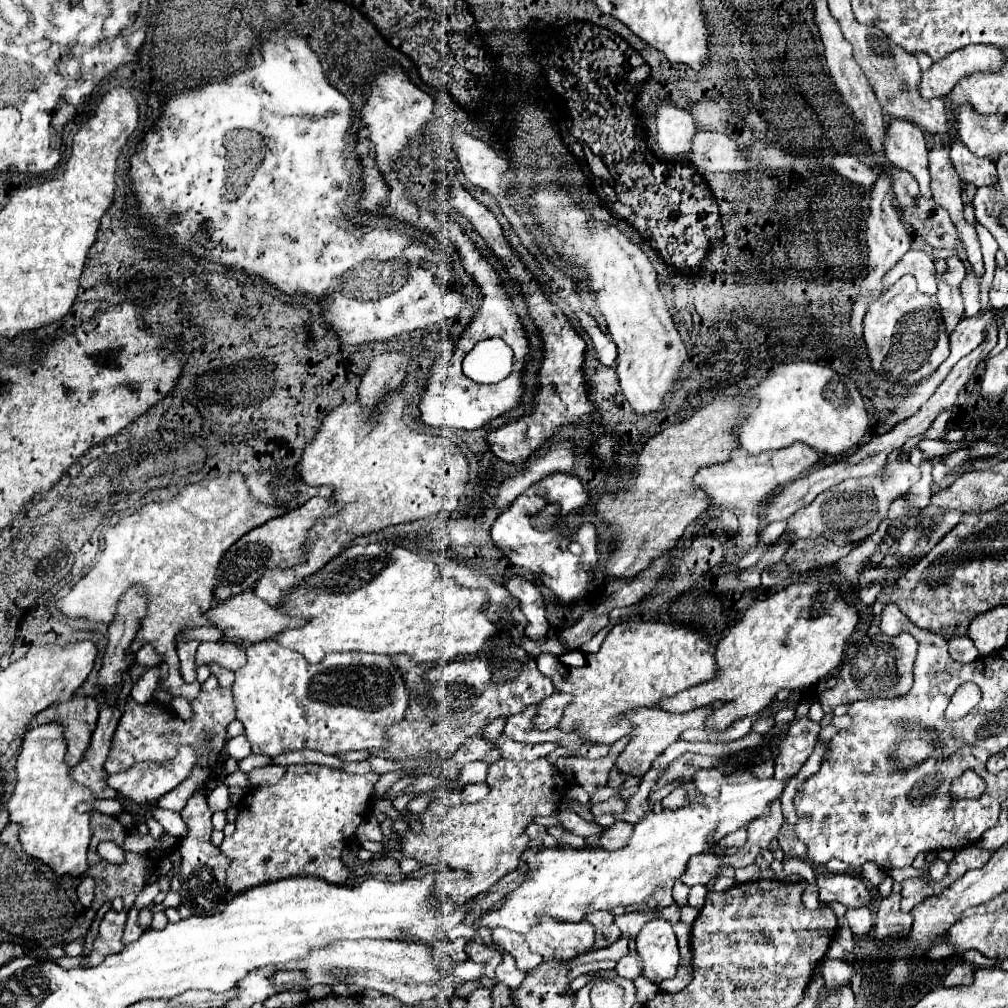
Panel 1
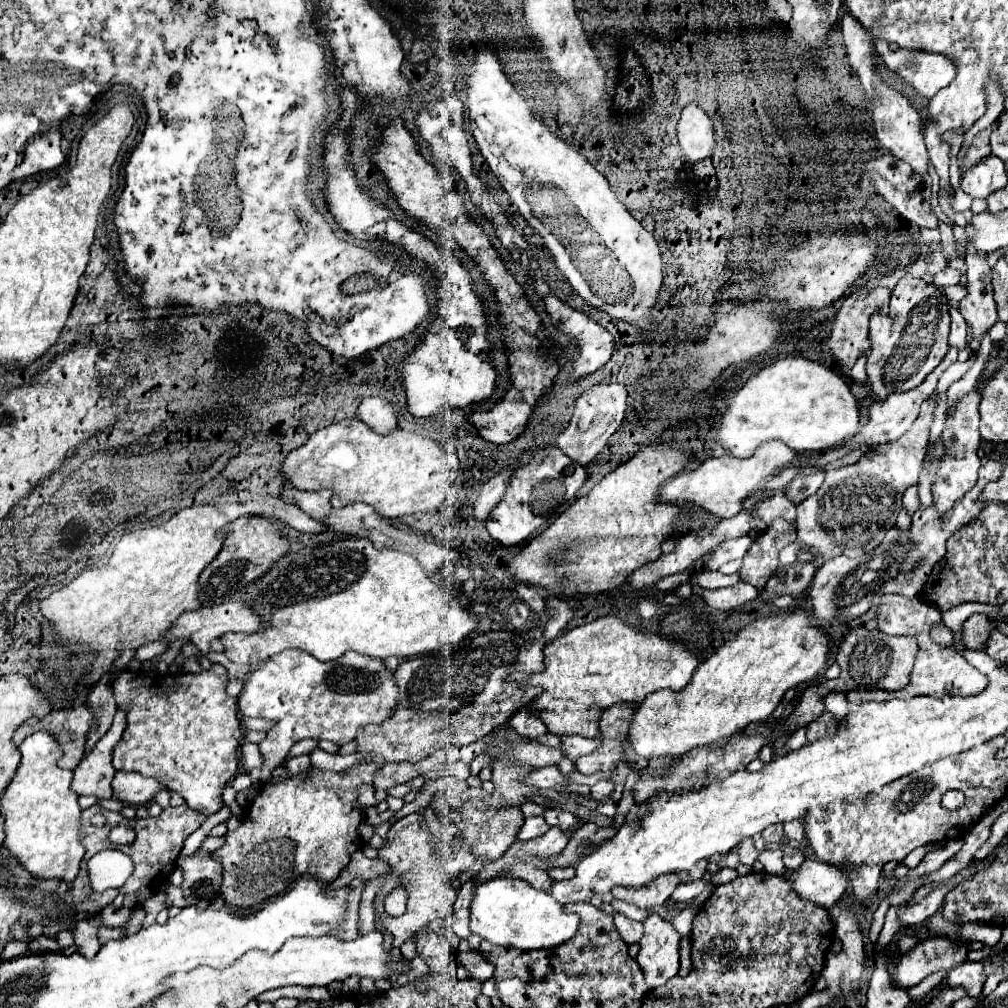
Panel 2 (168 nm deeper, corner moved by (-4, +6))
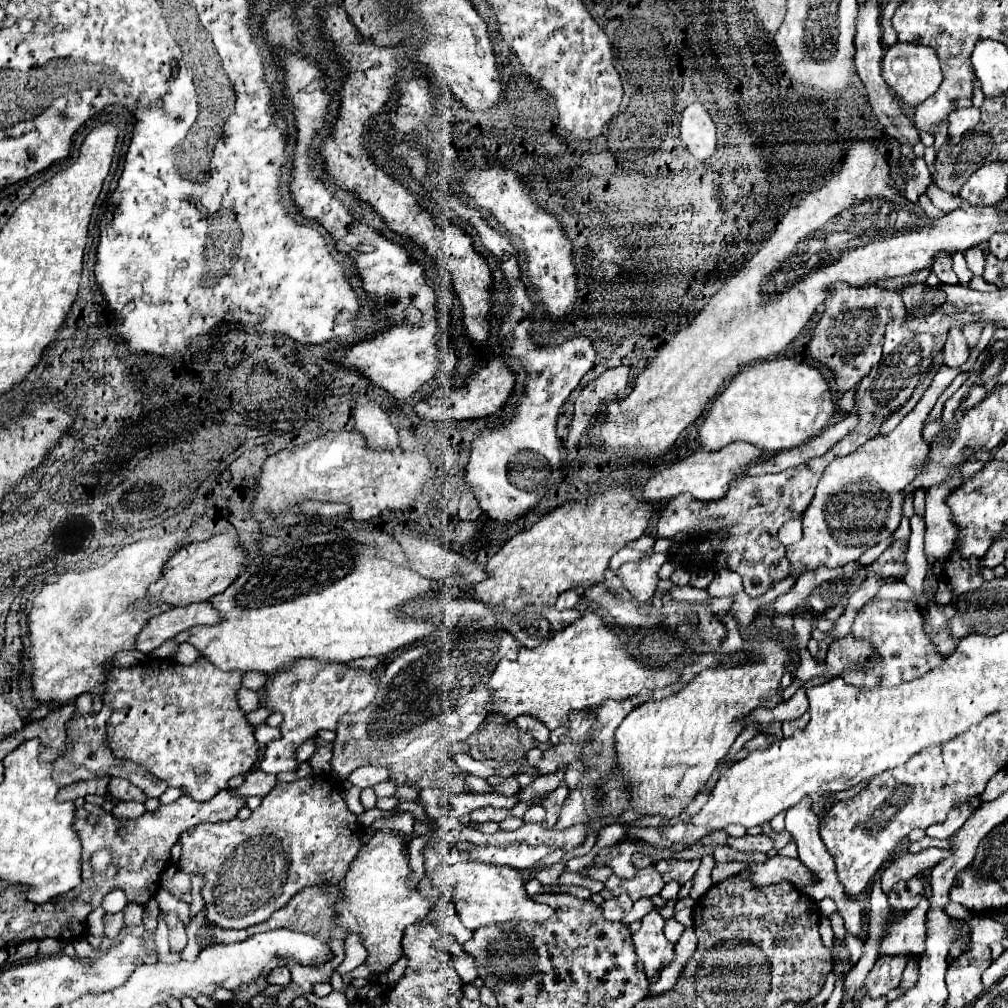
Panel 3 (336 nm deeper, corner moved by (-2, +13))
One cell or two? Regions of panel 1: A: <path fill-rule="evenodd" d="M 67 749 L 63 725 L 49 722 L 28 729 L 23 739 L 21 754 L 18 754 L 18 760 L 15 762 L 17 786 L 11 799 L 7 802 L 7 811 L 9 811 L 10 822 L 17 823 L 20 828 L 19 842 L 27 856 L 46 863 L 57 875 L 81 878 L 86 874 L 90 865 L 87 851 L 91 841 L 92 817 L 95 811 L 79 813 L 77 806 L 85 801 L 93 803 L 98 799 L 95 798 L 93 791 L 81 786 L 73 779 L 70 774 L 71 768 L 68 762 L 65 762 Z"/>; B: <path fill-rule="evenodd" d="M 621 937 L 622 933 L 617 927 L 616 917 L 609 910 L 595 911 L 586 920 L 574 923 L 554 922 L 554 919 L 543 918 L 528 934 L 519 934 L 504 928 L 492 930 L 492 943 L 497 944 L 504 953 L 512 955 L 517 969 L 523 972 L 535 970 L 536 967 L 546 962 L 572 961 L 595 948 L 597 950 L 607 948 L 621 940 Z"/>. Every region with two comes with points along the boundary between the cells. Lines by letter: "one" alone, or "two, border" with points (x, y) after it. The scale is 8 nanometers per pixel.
A: one
B: two, border (586, 919), (595, 929), (595, 947)

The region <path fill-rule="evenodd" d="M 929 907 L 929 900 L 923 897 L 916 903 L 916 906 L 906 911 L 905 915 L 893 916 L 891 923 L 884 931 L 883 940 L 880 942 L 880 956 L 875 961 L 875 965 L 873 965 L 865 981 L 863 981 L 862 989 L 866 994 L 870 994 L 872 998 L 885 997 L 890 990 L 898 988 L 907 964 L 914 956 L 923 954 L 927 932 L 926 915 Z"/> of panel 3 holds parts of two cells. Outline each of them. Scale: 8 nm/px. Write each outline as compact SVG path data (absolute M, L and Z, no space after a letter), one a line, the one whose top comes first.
M923 897L905 915L893 916L880 942L880 955L923 954L929 907L929 900Z
M880 955L875 965L863 981L862 989L872 998L885 997L886 994L898 988L903 972L914 955Z

